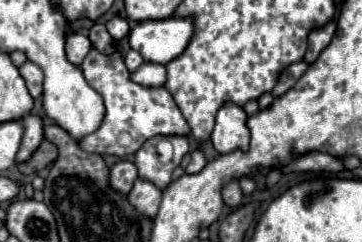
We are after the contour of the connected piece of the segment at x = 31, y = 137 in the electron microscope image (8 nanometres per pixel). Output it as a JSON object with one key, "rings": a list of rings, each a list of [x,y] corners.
{"rings":[[[26,116],[24,120],[24,138],[22,138],[22,146],[20,152],[16,156],[18,162],[24,162],[30,158],[30,154],[40,146],[42,138],[44,138],[44,130],[42,130],[42,120],[38,116]]]}

